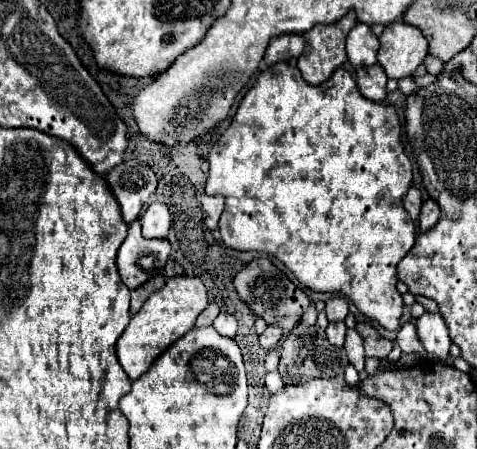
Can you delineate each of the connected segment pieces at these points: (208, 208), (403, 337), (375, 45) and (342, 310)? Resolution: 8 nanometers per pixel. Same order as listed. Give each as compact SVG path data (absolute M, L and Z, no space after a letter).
M202 195L202 205L204 205L204 211L206 211L206 227L208 227L210 231L214 231L216 225L218 225L222 207L224 207L224 199L222 199L222 197Z
M404 323L398 331L396 337L396 345L402 349L402 353L420 353L426 357L424 347L418 343L418 335L416 335L416 327L412 323Z
M358 23L346 39L346 53L348 53L348 61L354 67L360 65L374 65L376 63L376 53L380 49L380 41L378 37L372 33L370 25L366 23Z
M332 297L330 301L326 301L326 317L330 323L344 321L346 315L348 315L348 303L344 297Z

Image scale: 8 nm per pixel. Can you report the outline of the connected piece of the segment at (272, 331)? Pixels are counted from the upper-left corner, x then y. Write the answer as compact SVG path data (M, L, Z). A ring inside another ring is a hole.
M268 325L266 331L260 335L260 345L262 345L262 349L270 351L270 349L276 349L278 347L280 339L282 339L282 329Z

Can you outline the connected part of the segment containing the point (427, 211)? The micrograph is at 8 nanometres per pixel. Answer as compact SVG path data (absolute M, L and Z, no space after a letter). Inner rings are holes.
M434 199L424 201L422 205L422 213L420 213L420 231L428 231L432 229L440 219L440 207Z

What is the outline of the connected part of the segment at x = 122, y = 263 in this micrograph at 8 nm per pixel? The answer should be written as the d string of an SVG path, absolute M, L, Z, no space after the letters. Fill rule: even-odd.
M134 221L128 227L128 237L118 251L118 271L122 281L130 289L140 287L150 277L158 275L164 269L168 255L170 255L168 239L152 239L152 241L144 239L140 233L140 223ZM142 257L154 257L154 265L150 269L144 269L140 265Z

